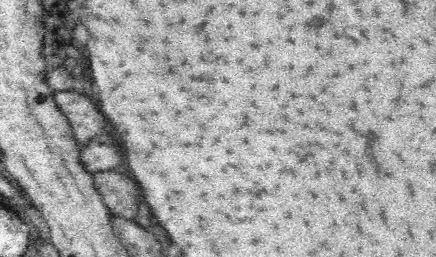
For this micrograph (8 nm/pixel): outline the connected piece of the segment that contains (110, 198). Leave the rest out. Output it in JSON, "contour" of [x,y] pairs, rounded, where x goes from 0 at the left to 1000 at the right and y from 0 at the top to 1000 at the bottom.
{"contour":[[[236,665],[213,677],[216,724],[257,844],[310,856],[319,821],[319,735],[305,696],[278,669]]]}

